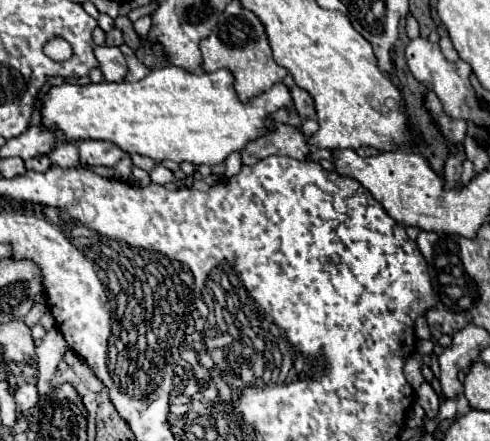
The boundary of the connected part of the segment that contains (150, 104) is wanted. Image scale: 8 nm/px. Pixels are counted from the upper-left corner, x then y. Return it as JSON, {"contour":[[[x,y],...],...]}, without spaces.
{"contour":[[[161,65],[149,71],[147,77],[135,83],[89,83],[89,85],[59,85],[51,87],[41,105],[41,127],[47,131],[61,131],[65,135],[65,141],[85,141],[85,139],[99,139],[115,143],[121,151],[133,155],[145,155],[153,161],[161,163],[165,159],[183,163],[195,163],[195,165],[215,165],[225,161],[225,157],[233,151],[241,151],[247,141],[253,141],[255,137],[263,135],[269,129],[267,115],[273,111],[291,105],[289,89],[283,83],[275,83],[269,91],[261,93],[259,97],[253,97],[249,105],[239,103],[235,89],[233,89],[233,75],[227,69],[219,69],[215,73],[187,73],[181,67],[175,65]]]}

